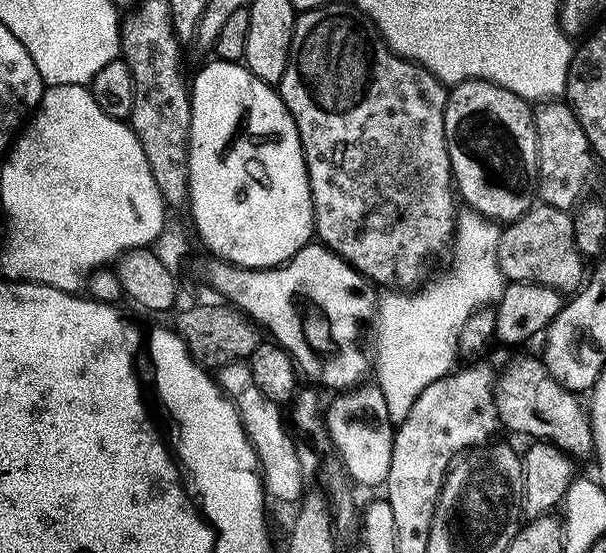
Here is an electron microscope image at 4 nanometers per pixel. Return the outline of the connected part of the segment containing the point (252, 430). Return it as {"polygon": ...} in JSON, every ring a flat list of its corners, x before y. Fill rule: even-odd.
{"polygon":[[239,360,224,364,217,373,219,386,232,398,240,413,240,419,255,447,259,457,260,472,263,476,266,494,281,500,298,502,305,491,305,482,301,477,299,445,289,435,285,415,280,404,268,398,258,385,248,362]]}

